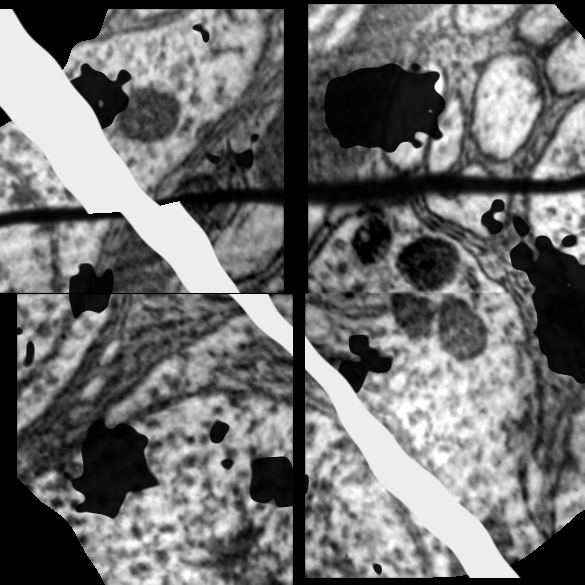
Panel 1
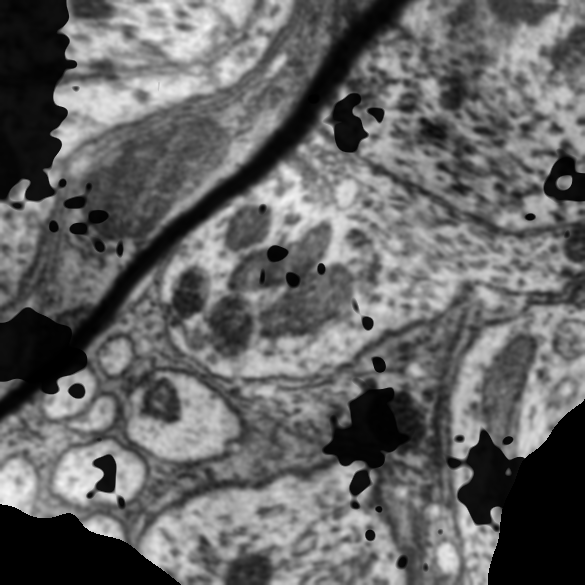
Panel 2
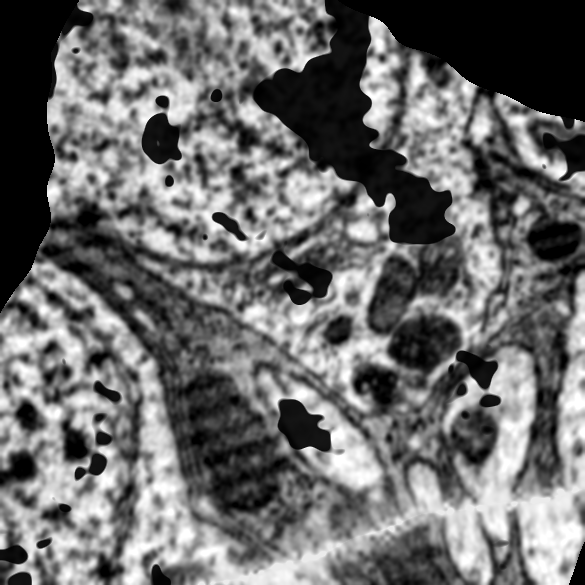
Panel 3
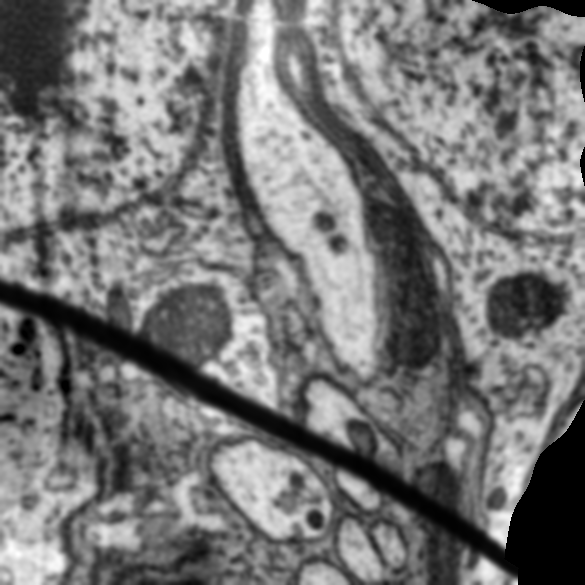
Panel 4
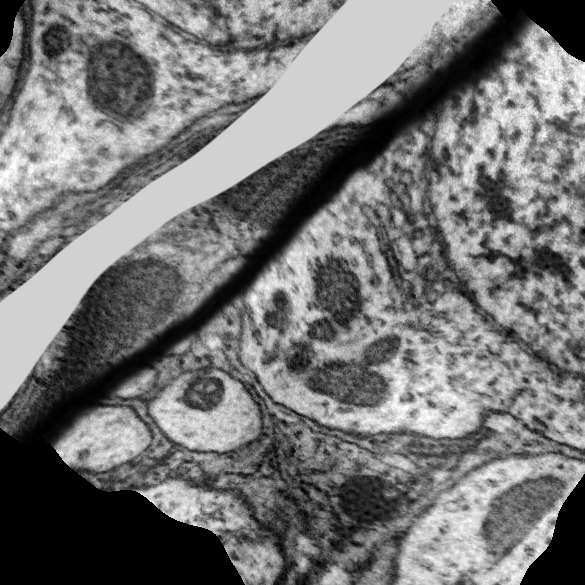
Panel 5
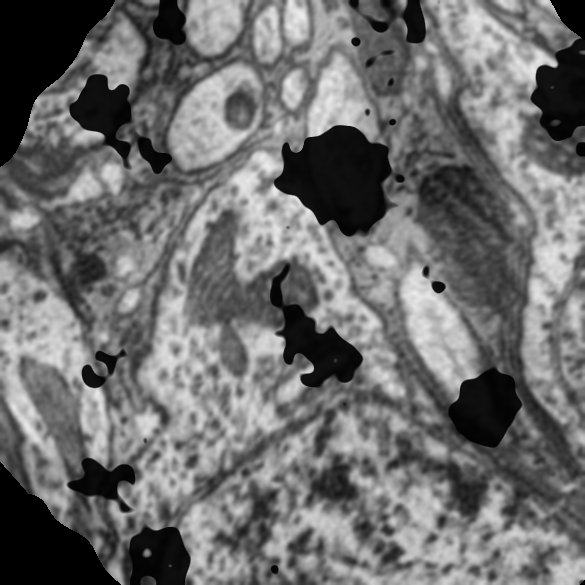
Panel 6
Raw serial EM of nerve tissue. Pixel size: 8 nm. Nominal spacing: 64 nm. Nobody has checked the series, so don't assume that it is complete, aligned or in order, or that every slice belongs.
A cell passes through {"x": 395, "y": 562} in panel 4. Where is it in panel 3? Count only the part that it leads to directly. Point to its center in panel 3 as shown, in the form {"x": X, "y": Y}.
{"x": 471, "y": 552}

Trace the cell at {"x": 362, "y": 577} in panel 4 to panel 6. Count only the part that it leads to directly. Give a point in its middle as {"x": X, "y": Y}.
{"x": 267, "y": 45}

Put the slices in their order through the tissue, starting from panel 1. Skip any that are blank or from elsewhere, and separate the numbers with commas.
1, 3, 2, 5, 6, 4

